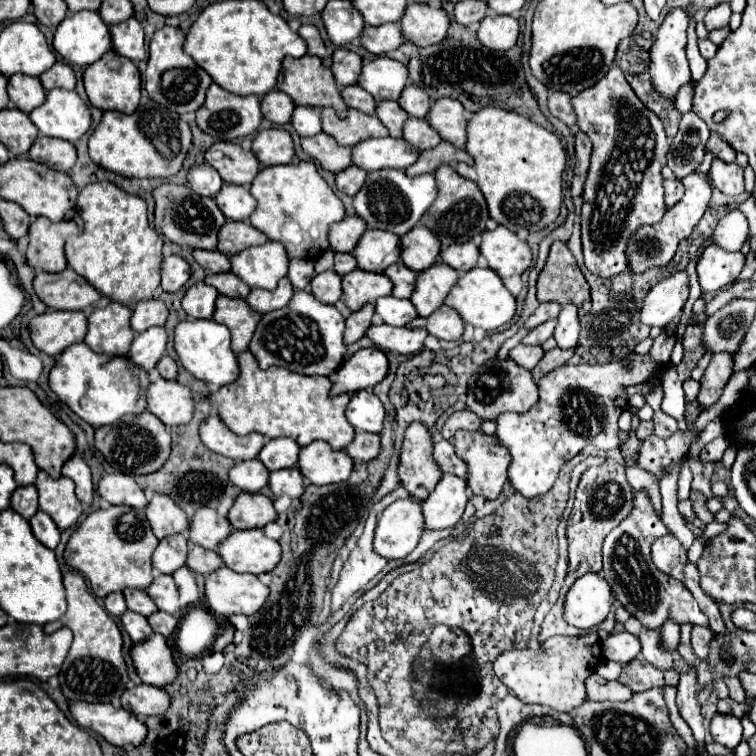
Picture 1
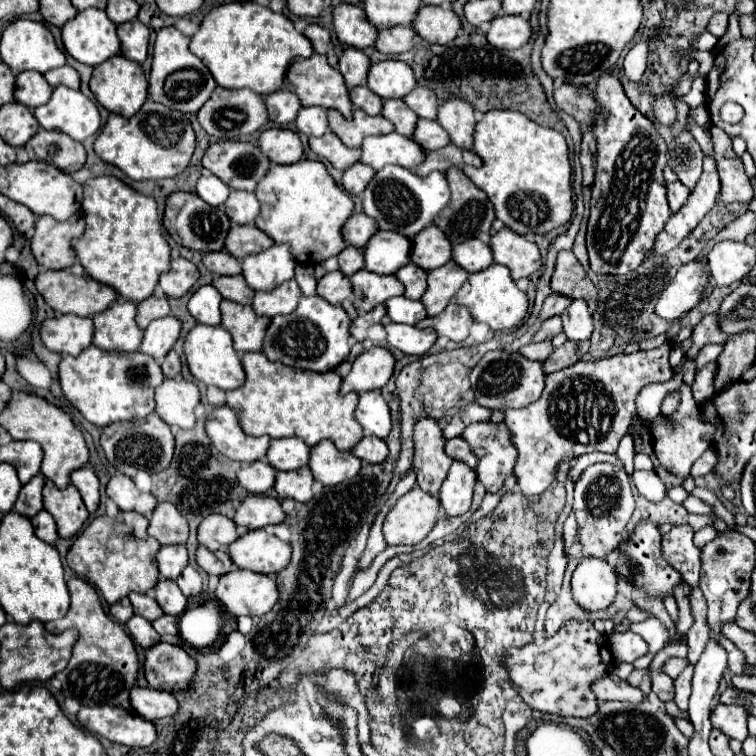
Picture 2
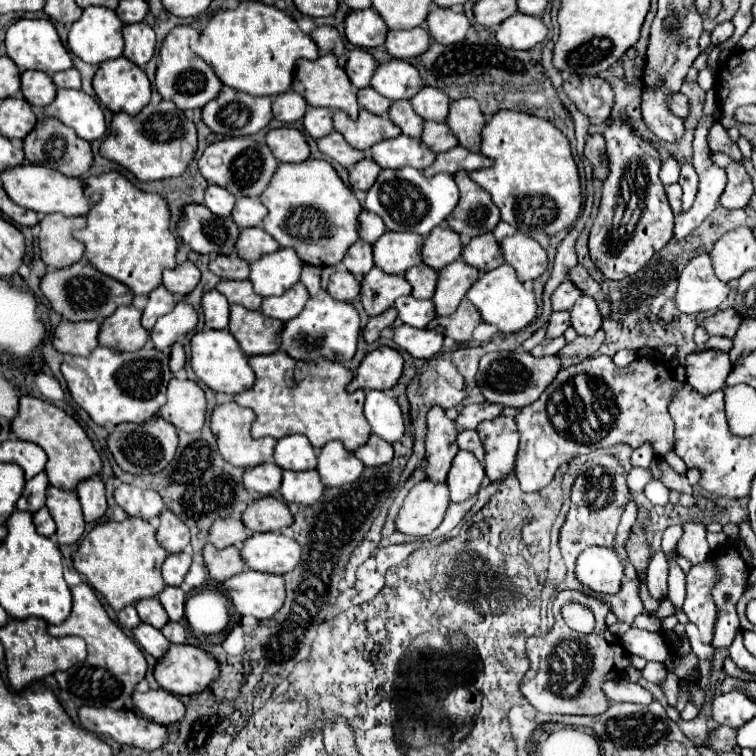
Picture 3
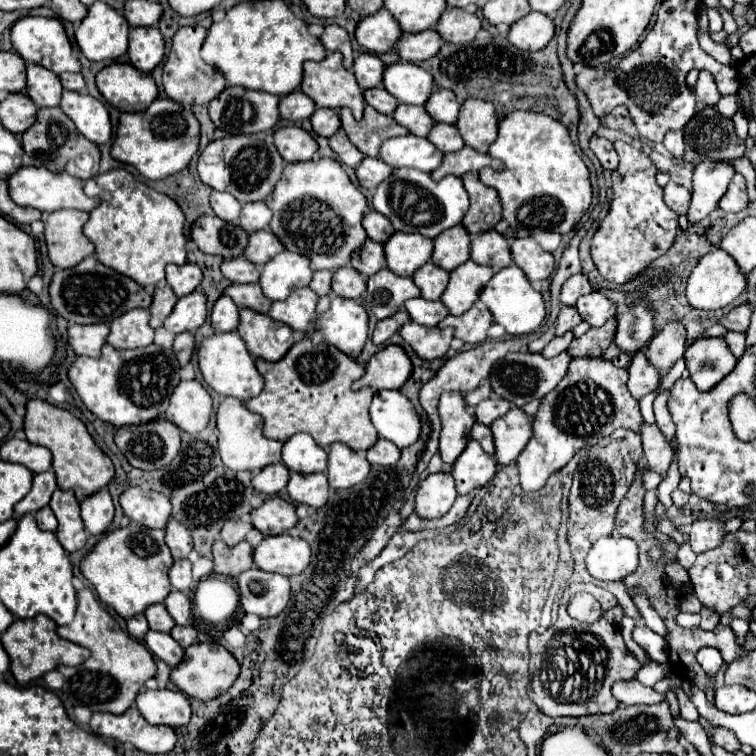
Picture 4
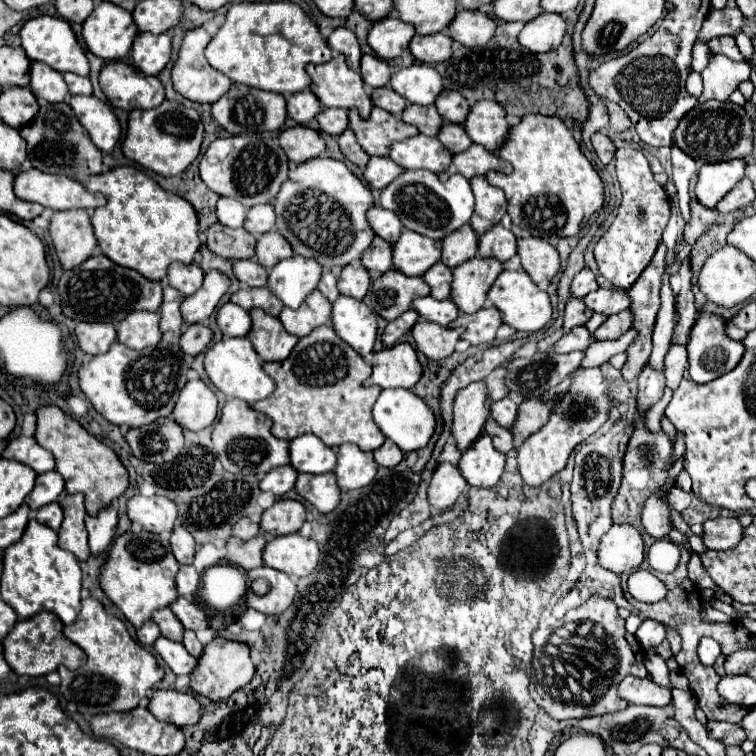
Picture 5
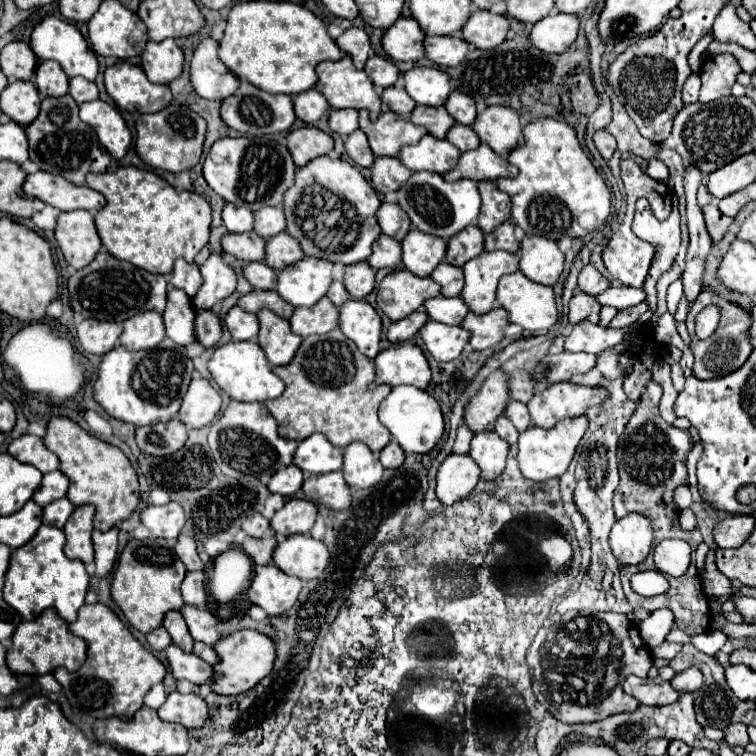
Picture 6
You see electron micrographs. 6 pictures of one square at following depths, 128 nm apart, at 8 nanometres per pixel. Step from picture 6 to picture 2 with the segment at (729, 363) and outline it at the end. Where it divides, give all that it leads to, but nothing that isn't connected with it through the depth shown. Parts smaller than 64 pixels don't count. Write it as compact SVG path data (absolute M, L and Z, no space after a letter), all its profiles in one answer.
M710 362L704 368L696 370L694 384L692 384L692 394L694 394L694 400L698 404L706 402L708 398L712 398L716 394L716 388L712 388L712 376L716 376L716 362Z

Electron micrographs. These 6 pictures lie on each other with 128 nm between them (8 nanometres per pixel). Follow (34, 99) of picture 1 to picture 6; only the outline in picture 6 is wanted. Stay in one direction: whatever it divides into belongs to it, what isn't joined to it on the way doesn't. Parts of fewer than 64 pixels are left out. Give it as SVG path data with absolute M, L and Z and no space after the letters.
M42 60L36 70L36 86L42 96L64 96L68 94L70 78L64 76L60 64L54 60Z

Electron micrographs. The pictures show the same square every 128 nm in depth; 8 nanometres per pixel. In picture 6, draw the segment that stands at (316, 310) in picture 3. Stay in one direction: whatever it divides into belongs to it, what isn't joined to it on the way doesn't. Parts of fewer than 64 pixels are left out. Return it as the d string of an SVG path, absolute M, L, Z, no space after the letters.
M348 300L340 306L340 328L364 356L374 358L380 352L382 320L366 300Z

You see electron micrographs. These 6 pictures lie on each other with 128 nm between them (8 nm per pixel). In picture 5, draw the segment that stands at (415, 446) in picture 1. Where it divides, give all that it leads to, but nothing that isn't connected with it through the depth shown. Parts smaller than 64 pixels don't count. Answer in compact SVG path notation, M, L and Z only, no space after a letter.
M472 382L456 394L452 434L460 450L470 448L470 444L484 434L490 404L492 398L484 382Z

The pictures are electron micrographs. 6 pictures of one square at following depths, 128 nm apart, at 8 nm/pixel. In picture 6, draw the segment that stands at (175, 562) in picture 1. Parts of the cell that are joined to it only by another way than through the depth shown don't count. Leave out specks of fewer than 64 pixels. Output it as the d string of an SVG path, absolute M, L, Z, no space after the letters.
M188 572L182 582L182 596L184 604L206 608L208 606L208 592L204 584L204 572Z

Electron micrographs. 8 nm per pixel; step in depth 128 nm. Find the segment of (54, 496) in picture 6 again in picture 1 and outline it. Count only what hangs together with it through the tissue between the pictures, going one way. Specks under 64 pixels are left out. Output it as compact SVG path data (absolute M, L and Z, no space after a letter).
M20 486L12 494L12 508L30 520L38 512L38 490L36 486Z

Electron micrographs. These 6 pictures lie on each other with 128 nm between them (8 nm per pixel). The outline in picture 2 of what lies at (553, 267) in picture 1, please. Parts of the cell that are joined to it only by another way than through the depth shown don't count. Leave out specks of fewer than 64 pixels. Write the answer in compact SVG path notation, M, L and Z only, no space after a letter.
M560 252L556 262L556 272L552 276L552 290L570 298L584 298L588 310L594 312L598 306L598 288L584 272L582 264L572 252Z

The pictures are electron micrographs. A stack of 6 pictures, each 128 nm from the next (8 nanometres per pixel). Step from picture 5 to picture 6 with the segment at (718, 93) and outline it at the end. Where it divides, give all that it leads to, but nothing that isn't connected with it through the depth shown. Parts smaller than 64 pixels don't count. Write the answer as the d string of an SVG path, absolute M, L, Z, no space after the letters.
M718 54L704 60L700 76L700 102L712 102L722 96L730 96L730 90L736 82L736 74L740 72L740 64L732 54Z

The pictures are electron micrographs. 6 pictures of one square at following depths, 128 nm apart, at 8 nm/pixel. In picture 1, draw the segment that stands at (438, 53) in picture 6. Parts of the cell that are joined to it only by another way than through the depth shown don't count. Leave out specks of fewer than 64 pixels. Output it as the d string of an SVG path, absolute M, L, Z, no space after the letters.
M382 24L376 28L366 26L360 40L362 40L364 48L376 56L382 56L390 50L396 50L406 42L400 24Z

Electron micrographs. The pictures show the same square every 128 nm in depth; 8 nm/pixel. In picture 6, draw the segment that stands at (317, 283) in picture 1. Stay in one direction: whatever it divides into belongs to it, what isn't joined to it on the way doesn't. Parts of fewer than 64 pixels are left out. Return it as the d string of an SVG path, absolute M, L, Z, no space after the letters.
M356 262L346 266L344 286L354 298L366 298L374 290L374 270L368 262Z

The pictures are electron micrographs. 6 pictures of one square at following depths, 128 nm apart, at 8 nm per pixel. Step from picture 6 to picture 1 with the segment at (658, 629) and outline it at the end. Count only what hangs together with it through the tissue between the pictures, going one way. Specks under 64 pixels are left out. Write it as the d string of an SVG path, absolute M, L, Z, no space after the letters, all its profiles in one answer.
M618 632L610 634L606 640L602 640L602 654L608 660L616 660L622 664L632 662L640 654L640 640L630 632Z

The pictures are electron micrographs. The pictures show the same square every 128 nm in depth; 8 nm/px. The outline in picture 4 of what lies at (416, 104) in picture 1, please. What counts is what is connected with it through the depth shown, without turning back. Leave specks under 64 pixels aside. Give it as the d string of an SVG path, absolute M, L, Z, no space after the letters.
M436 88L428 102L424 104L426 112L436 120L436 122L446 122L446 124L456 124L456 116L460 112L460 102L454 92L448 92L446 88Z

